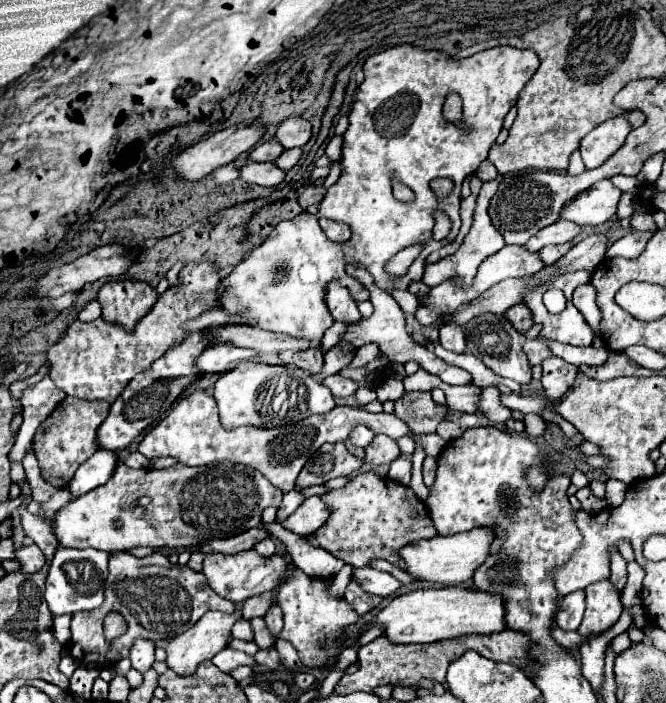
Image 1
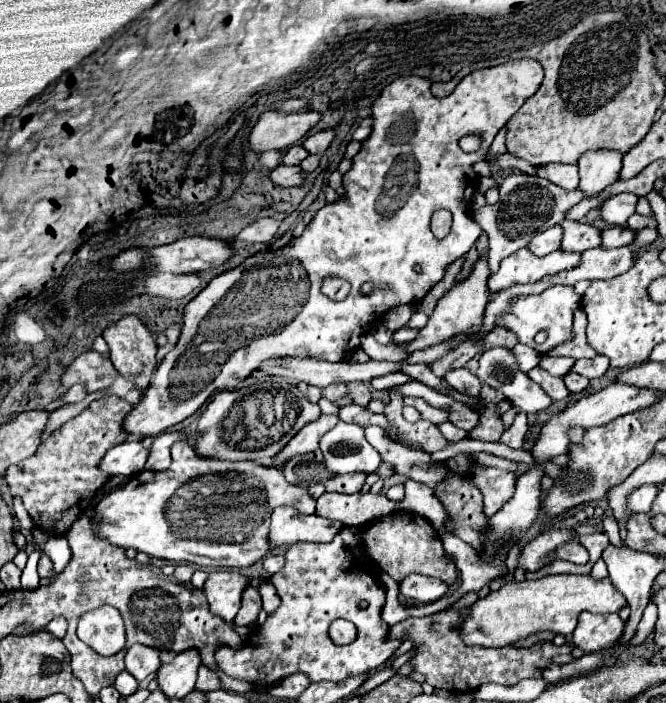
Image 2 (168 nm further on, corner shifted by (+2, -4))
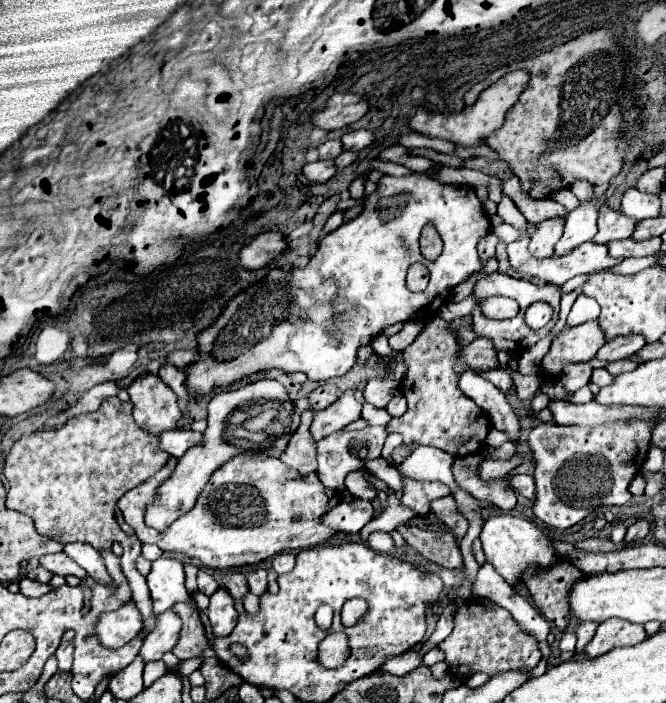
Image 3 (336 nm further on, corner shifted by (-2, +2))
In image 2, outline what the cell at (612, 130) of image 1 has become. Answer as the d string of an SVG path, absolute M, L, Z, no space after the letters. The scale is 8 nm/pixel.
M593 150L587 152L579 160L579 192L585 194L585 198L599 196L607 186L619 180L621 170L621 158L615 150Z

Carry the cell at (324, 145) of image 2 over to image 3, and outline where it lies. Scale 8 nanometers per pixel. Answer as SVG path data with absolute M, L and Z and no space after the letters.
M355 130L355 132L347 132L341 136L343 150L353 150L353 152L369 146L373 140L375 140L375 136L369 130Z

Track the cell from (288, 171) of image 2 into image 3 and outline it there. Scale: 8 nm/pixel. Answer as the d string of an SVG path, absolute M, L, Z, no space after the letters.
M319 160L303 166L303 176L313 182L327 182L333 174L335 174L335 166L333 162L327 162L327 160Z

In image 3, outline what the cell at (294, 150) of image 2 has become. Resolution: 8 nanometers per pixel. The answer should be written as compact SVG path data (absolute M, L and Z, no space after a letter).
M325 140L323 144L317 146L319 160L333 160L341 152L341 142L339 140Z

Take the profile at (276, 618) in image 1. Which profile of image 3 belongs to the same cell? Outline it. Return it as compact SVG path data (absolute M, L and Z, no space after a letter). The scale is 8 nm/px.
M259 568L255 570L253 574L249 574L249 588L253 594L261 596L269 586L269 572L265 568Z

